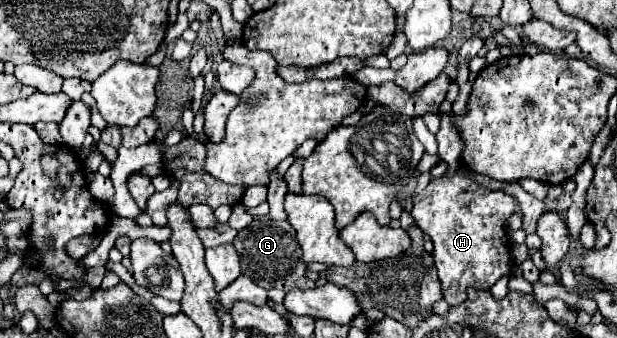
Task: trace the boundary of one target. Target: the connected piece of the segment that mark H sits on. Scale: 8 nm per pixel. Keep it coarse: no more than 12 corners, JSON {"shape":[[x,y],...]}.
{"shape":[[435,178],[411,216],[435,244],[443,298],[511,274],[515,198]]}

